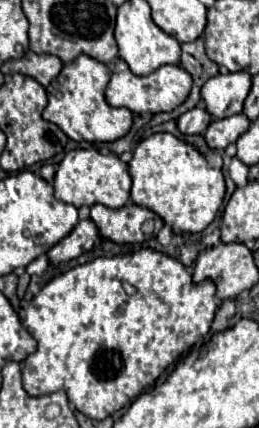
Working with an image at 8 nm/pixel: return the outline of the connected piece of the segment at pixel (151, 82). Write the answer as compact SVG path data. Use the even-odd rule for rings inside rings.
M117 60L111 72L111 80L105 88L105 98L111 106L117 106L117 108L125 106L137 114L143 114L143 112L157 114L157 112L171 112L177 106L181 106L187 100L189 92L191 92L191 76L179 64L165 64L147 76L135 76L125 64L125 60Z

